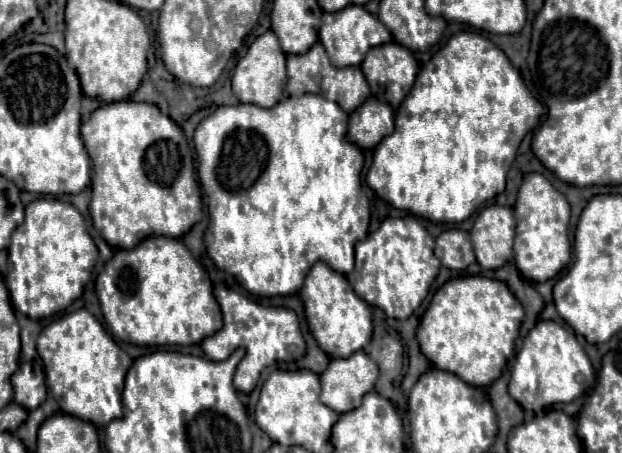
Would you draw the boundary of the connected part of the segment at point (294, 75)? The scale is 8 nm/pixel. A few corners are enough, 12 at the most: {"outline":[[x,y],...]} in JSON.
{"outline":[[317,42],[301,56],[287,56],[287,92],[305,94],[309,66],[323,64],[325,48]]}

